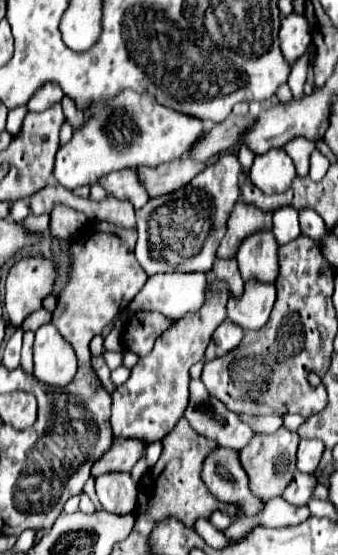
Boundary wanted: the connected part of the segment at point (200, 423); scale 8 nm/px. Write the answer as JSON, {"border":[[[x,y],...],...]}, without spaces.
{"border":[[[191,380],[191,398],[185,418],[197,434],[215,440],[221,446],[241,450],[253,438],[253,430],[243,424],[235,412],[227,410],[223,402],[217,402],[217,398],[205,390],[201,380]]]}

